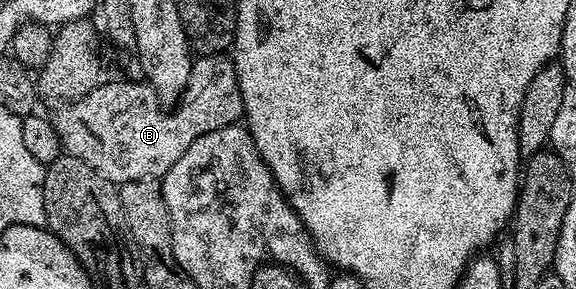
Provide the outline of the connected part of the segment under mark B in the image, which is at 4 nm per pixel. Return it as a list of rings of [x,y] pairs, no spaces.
[[[227,53],[202,54],[192,63],[192,75],[179,102],[167,114],[154,88],[144,80],[123,80],[96,86],[85,96],[69,101],[54,114],[54,125],[60,134],[61,145],[69,155],[85,161],[104,178],[117,184],[160,180],[175,162],[206,132],[237,125],[244,118],[244,101],[236,75],[236,63]]]

